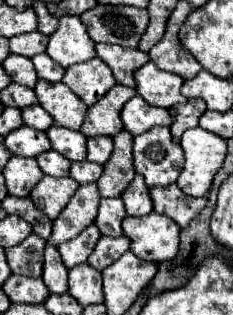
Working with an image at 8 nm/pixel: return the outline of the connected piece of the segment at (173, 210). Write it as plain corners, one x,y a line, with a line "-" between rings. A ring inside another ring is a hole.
176,184
150,188
150,198
154,212
172,218
180,228
186,228
186,224
206,206
206,198
190,198

